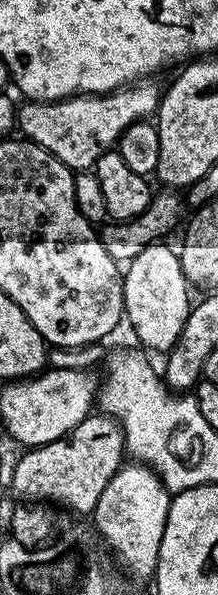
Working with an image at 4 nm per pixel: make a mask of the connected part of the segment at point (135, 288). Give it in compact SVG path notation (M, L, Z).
M158 242L145 247L133 260L128 261L123 272L123 316L127 324L129 320L138 342L142 344L138 345L150 353L168 354L177 345L177 339L187 322L191 307L191 285L185 279L178 253L167 245L168 243Z

